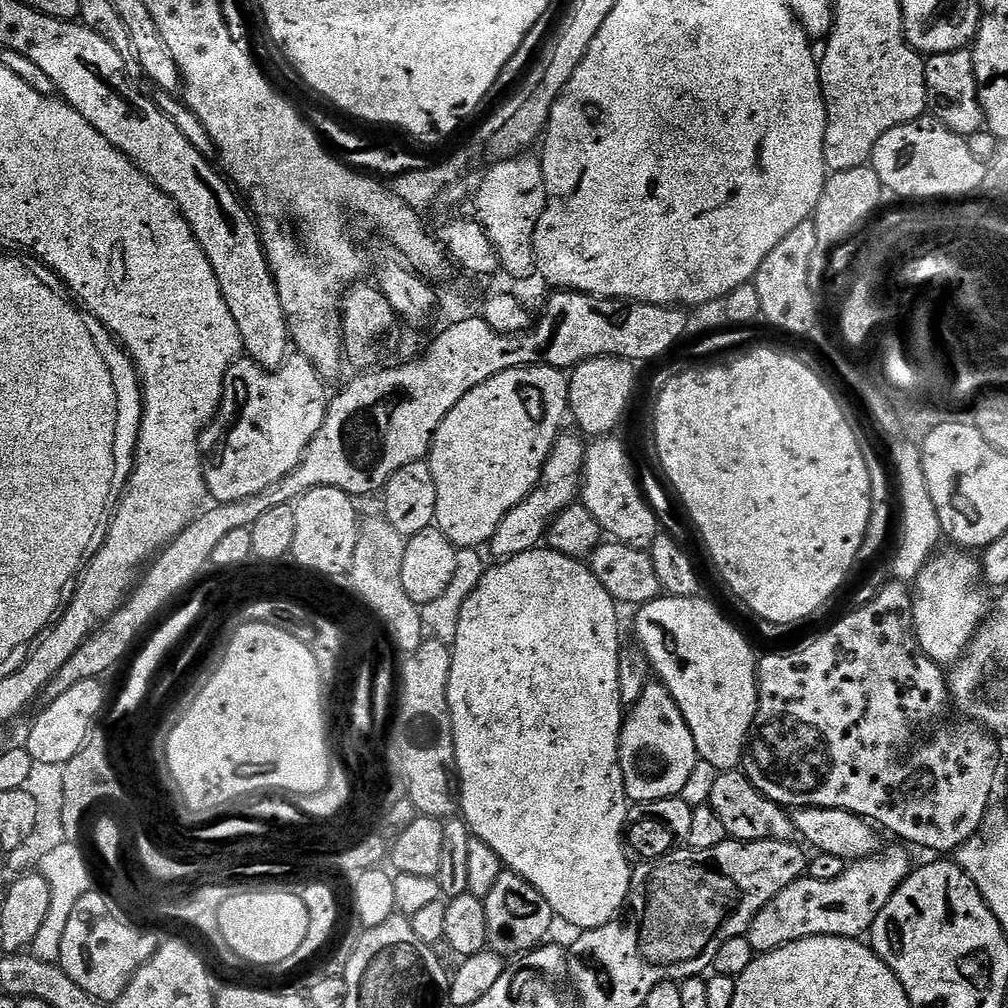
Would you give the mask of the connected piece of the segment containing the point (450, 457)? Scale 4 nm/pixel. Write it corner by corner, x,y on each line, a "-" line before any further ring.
529,364
527,368
511,368
510,370
506,370
502,374
494,374
489,378
486,382
482,382
478,386
474,386
474,390
470,390
468,394
463,396
463,398
454,406
452,410
448,414
446,414
446,418
442,423
438,426
438,430
434,434
434,438
432,439
432,447
428,450
428,455
426,457
426,463
428,469
430,470
430,474
434,478
434,490
436,491
436,518
434,521
435,527
439,528
442,534
446,534
446,538
454,545
456,545
457,549
462,548
474,548
479,549
481,547
480,544
487,545
489,541
491,541
492,535
494,534
494,530
498,528
500,523
502,522
502,518
506,518
506,514
510,510
514,510
514,506
518,506
528,495
536,489
536,485
540,483
540,474
544,469
544,462
548,457
550,450
553,445
556,444
558,437
561,435
562,429
560,429
560,423
563,422
564,416
566,420
566,413
568,412
568,376
565,375
563,371
559,368
551,368
550,366
546,366
545,364

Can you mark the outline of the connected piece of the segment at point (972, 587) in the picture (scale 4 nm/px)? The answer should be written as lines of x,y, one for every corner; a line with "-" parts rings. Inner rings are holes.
964,550
944,551
937,551
920,569
912,592
912,625
916,628
920,648
941,666
955,662
964,655
964,649
986,615
984,596
976,592
976,580
978,584
982,576
977,557
975,560
972,557
975,555

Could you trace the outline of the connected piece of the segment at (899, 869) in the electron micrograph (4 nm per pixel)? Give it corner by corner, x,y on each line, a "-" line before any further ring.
881,847
874,859
849,863
844,872
838,874
838,878
830,878
830,882
818,882
805,875
786,886
786,890
770,898
770,902
754,914
746,933
753,951
756,954
773,952
790,942
811,936
863,937
871,929
874,918
878,918
882,906
890,902
894,890
902,886
914,867
914,861
908,857
909,849
899,847

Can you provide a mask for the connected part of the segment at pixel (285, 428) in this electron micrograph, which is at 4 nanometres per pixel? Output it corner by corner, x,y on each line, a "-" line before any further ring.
299,354
285,356
283,364
271,370
255,364
253,360
238,358
228,367
224,382
231,395
232,392
236,395
236,408
240,411
240,417
229,430
220,457
204,470
207,495
213,496
211,499
217,504
242,502
242,498
262,494
266,486
280,482
290,470
296,468
306,446
322,426
330,399
330,392
324,389
325,381
316,373
316,367

